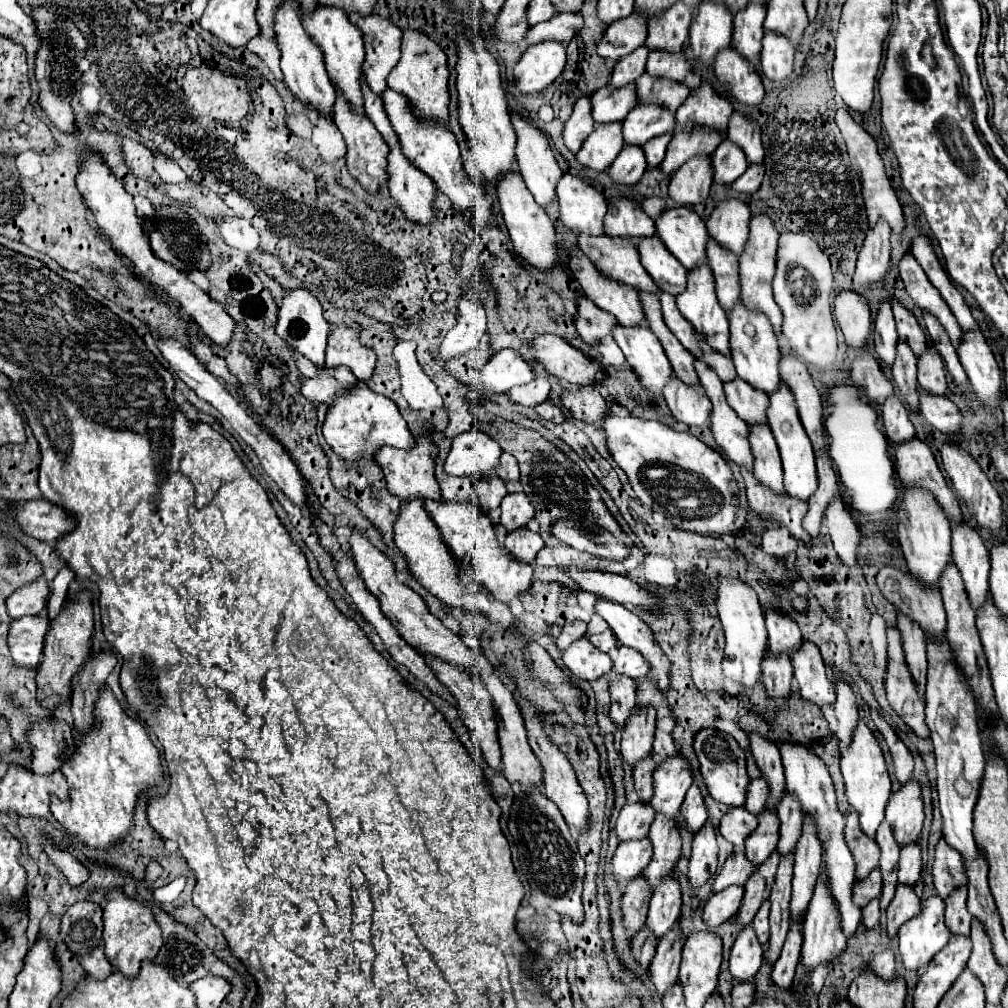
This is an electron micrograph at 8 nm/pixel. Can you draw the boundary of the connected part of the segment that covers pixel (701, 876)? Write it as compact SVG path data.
M708 822L692 842L692 856L688 864L688 882L696 890L700 888L718 866L718 846L712 824Z

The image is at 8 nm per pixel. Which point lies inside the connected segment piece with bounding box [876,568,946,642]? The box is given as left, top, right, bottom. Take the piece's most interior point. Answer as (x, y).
(926, 610)

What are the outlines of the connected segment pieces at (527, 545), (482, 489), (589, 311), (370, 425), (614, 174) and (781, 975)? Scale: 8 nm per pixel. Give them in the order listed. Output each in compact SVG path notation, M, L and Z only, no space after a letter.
M522 528L522 530L514 530L514 534L508 534L504 540L504 546L514 560L532 564L536 554L542 550L544 542L540 534L530 532L528 528Z
M494 474L494 478L480 478L476 482L476 492L480 496L480 504L482 504L484 512L490 512L492 508L498 508L500 502L504 500L504 496L508 494L504 482L496 474Z
M584 296L578 302L578 318L574 320L574 324L586 344L600 344L602 338L612 336L614 328L618 326L618 322L612 314L598 310L598 306L594 306Z
M360 382L358 388L350 390L350 394L338 398L338 402L328 410L328 418L324 422L324 438L328 446L348 464L374 462L376 452L384 446L398 450L412 450L416 446L416 438L400 416L398 406L390 398L368 390L364 382Z
M624 146L618 158L608 168L610 178L622 186L634 186L646 170L646 160L640 146Z
M802 932L798 934L788 934L782 954L778 958L778 962L772 968L772 982L778 988L788 990L794 982L794 974L796 974L796 966L798 966L798 954L800 954L800 946L802 946Z

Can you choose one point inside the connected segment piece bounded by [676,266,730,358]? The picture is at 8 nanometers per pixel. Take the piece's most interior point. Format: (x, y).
(699, 305)

